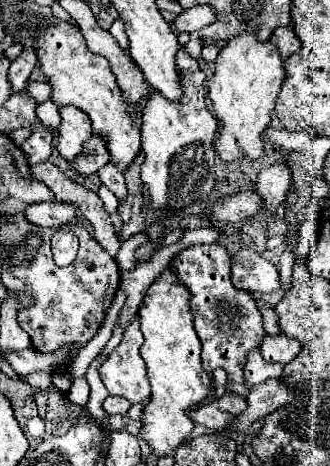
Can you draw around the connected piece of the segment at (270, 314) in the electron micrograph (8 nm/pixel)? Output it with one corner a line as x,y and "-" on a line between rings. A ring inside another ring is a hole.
256,297
256,305
262,313
262,319
264,319
264,331
268,335
280,335
282,329
280,329
280,323
278,323
278,317
276,317
276,311
272,305
266,305
260,297

